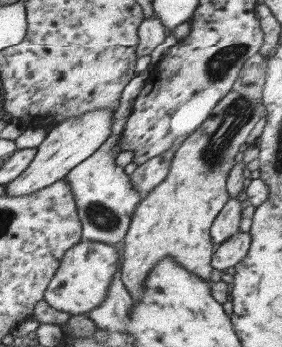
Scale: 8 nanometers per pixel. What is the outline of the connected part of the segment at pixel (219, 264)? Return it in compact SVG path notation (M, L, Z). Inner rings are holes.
M238 231L222 241L211 257L213 269L223 271L240 263L251 246L251 235L248 232Z

